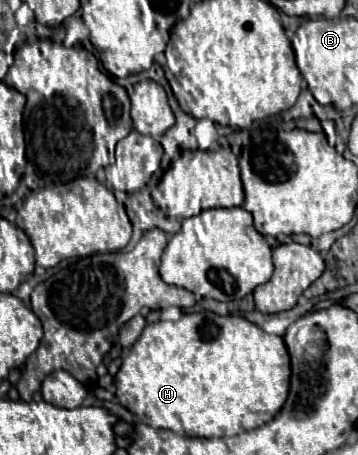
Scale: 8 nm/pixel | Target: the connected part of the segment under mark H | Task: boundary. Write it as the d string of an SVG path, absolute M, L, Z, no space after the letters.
M174 307L170 310L161 311L161 317L155 324L145 326L139 340L131 346L129 354L123 358L123 364L121 364L117 378L115 378L115 386L117 386L115 396L117 396L121 406L125 406L129 412L135 412L135 416L147 426L165 428L165 430L171 430L179 436L221 438L221 436L235 436L235 434L241 434L245 430L253 430L253 428L263 426L265 422L273 420L275 414L283 408L283 404L289 396L289 382L291 382L291 360L289 360L289 352L287 352L287 346L285 346L281 336L263 332L259 326L255 326L253 322L249 322L243 316L219 316L219 314L213 314L213 312L189 314L186 310L184 312L182 309Z

